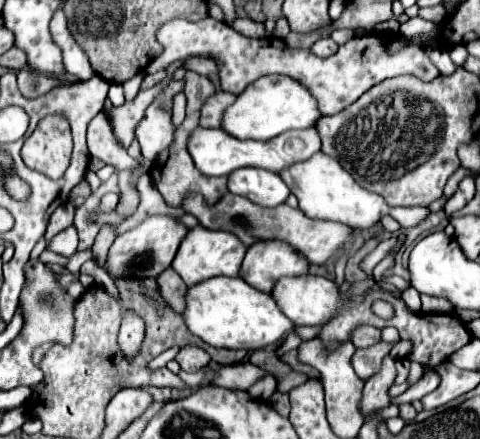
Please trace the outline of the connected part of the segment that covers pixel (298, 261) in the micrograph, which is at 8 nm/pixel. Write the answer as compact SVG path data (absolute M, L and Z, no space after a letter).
M270 240L254 242L246 248L240 278L262 292L270 292L282 276L300 276L308 272L308 262L290 244Z

